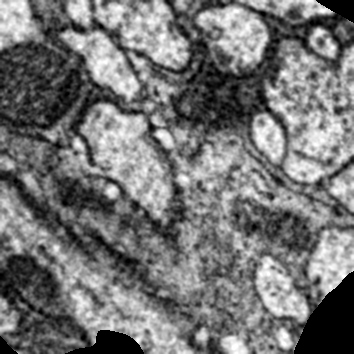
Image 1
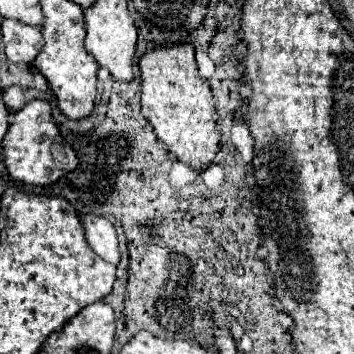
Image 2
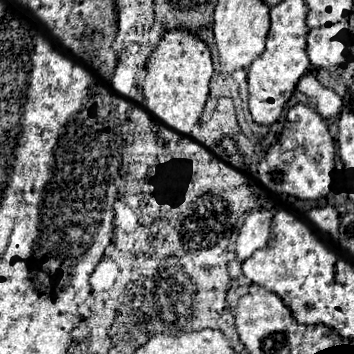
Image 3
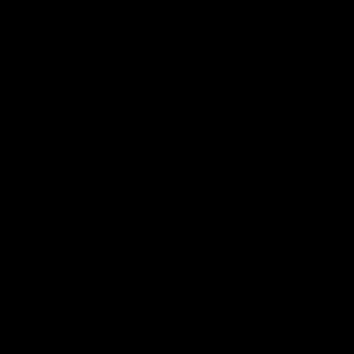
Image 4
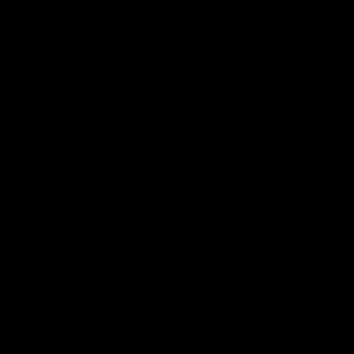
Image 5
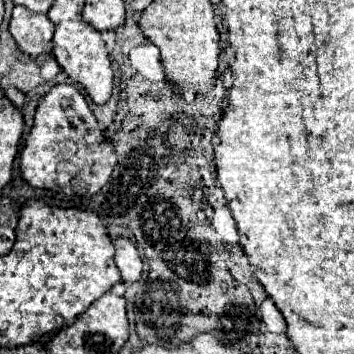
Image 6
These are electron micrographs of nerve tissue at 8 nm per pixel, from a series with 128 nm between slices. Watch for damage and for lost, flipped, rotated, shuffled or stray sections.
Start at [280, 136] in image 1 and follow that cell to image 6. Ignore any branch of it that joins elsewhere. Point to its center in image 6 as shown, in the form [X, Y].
[127, 260]

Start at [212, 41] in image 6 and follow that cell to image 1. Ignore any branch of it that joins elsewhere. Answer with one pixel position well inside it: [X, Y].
[121, 144]

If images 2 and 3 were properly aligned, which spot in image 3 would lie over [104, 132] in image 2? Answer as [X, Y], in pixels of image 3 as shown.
[243, 139]

